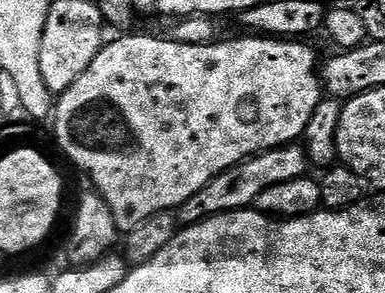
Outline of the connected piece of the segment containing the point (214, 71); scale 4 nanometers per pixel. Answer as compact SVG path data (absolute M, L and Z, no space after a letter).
M124 33L116 37L120 39L114 40L113 43L105 42L86 71L68 89L60 93L54 103L57 145L68 154L68 159L74 166L81 167L92 178L91 186L108 203L114 221L124 233L133 231L150 217L175 212L183 203L190 201L190 197L194 197L198 189L210 185L214 177L246 161L251 155L261 155L264 151L297 142L303 136L322 100L322 75L318 70L318 63L316 67L315 53L304 44L307 42L248 33L245 34L245 39L228 39L225 43L213 41L202 45L182 45L167 37L155 39L152 35L136 34Z

